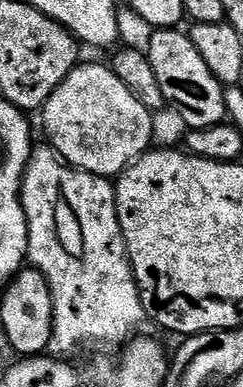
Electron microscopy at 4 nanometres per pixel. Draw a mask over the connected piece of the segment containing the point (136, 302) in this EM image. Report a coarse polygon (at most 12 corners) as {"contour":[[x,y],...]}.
{"contour":[[37,145],[27,261],[47,353],[119,347],[146,315],[116,187]]}

